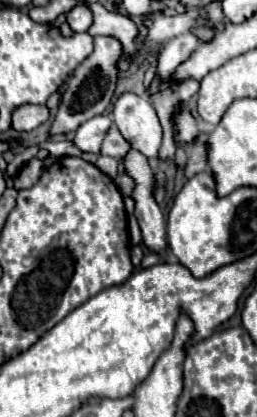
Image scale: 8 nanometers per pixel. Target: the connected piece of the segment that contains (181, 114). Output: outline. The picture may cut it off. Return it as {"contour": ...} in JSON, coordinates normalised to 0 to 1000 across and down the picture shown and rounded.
{"contour":[[[689,242],[681,261],[665,271],[665,290],[673,290],[681,343],[696,343],[712,353],[751,343],[782,324],[782,309],[767,305],[767,285],[743,276],[743,266],[728,261],[728,252],[712,242]]]}

